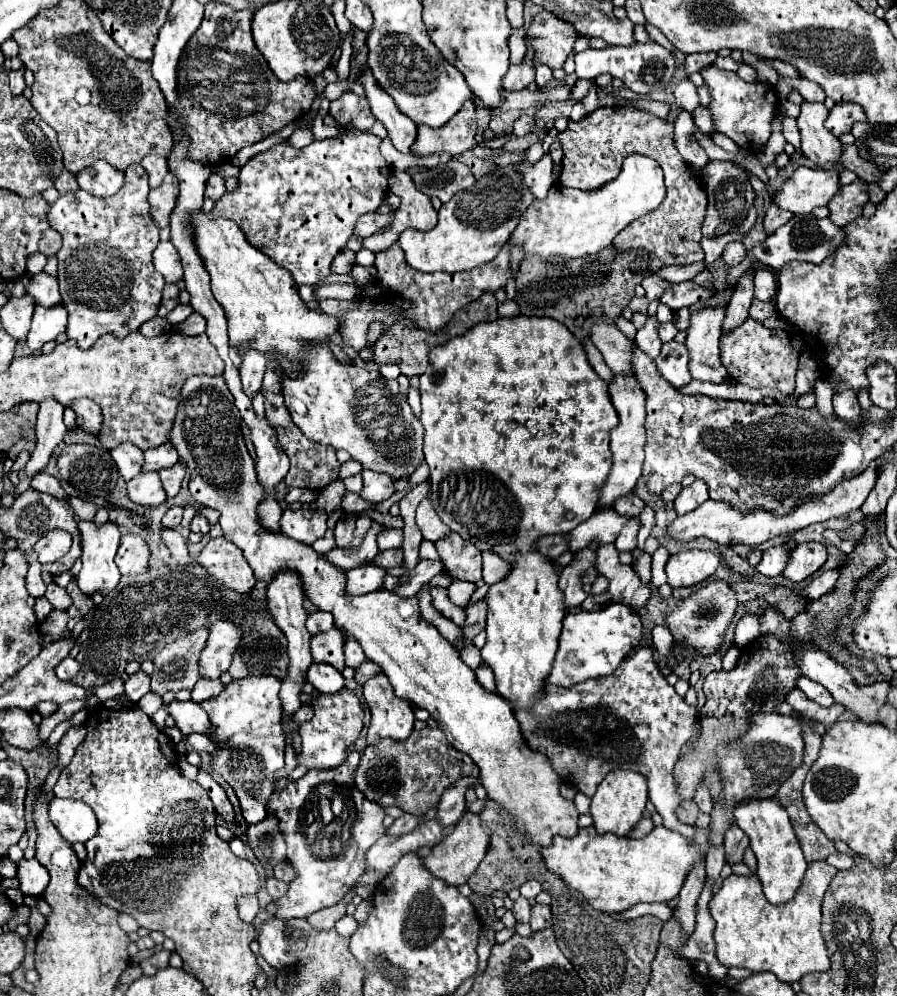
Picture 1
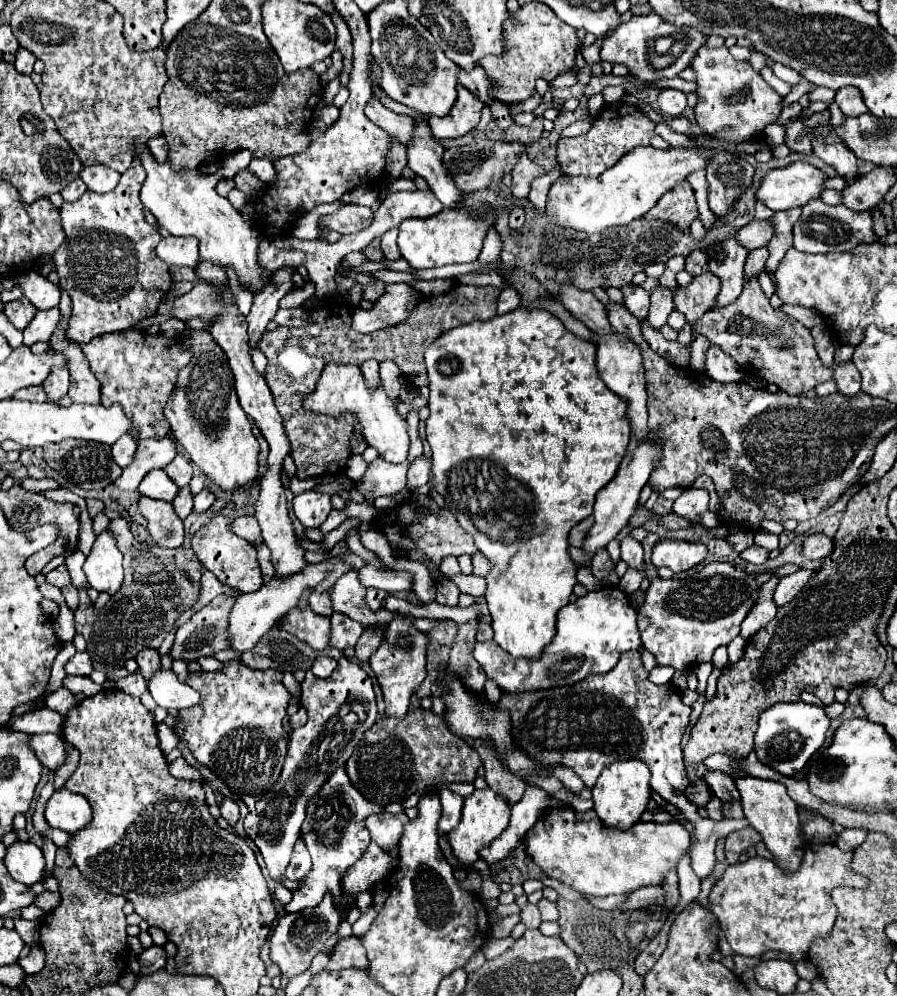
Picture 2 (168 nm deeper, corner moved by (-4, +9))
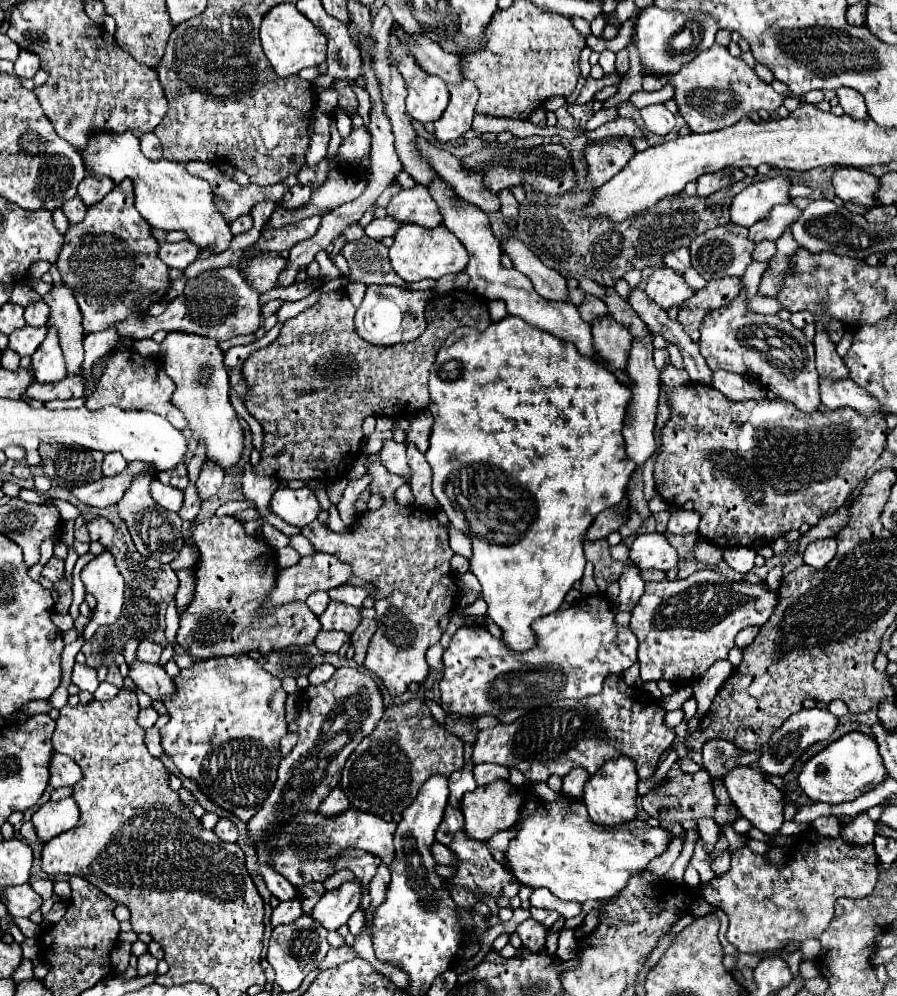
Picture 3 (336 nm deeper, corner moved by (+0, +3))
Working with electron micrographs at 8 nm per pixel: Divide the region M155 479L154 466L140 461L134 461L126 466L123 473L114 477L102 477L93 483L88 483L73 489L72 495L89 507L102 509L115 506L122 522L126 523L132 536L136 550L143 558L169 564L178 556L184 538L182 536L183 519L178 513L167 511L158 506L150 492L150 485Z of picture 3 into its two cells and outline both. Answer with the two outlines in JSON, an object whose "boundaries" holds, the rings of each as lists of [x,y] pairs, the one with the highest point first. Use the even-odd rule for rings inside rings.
{"boundaries":[[[[134,461],[126,466],[123,473],[114,477],[102,477],[93,483],[88,483],[73,489],[72,495],[89,507],[102,509],[115,506],[130,487],[134,475],[149,470],[155,474],[154,466],[140,461]]],[[[149,470],[134,475],[130,487],[124,492],[124,496],[116,503],[115,507],[117,507],[122,522],[126,523],[139,554],[143,558],[151,558],[151,560],[169,564],[178,556],[184,545],[182,536],[183,519],[178,516],[178,513],[167,511],[155,502],[150,492],[150,485],[154,479],[155,474],[149,472]]]]}

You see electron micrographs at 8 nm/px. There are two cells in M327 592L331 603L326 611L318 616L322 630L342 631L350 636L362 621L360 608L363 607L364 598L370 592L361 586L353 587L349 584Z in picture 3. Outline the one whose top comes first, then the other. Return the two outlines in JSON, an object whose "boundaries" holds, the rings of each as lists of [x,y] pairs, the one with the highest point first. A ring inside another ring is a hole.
{"boundaries":[[[[349,584],[341,585],[335,589],[327,591],[331,601],[336,603],[344,603],[352,607],[363,607],[364,598],[370,593],[365,588],[352,586]]],[[[331,601],[326,611],[318,616],[318,619],[322,630],[342,631],[350,636],[362,621],[363,617],[360,612],[361,609],[359,607],[352,607],[344,603]]]]}

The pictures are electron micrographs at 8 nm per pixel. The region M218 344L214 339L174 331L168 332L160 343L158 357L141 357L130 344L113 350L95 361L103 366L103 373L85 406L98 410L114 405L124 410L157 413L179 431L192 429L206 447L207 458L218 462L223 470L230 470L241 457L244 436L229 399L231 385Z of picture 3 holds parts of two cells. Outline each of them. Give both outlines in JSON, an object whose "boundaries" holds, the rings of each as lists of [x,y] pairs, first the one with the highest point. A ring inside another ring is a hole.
{"boundaries":[[[[168,332],[159,345],[158,359],[176,386],[171,395],[172,403],[186,416],[189,429],[200,437],[200,442],[207,449],[207,458],[218,462],[223,470],[230,470],[241,457],[244,436],[229,399],[231,385],[223,364],[224,354],[218,344],[214,339],[196,334]]],[[[128,344],[127,348],[113,350],[96,360],[95,364],[103,366],[103,373],[96,389],[86,399],[86,408],[98,410],[107,405],[114,405],[124,410],[151,411],[165,417],[179,431],[189,428],[186,416],[172,403],[171,395],[176,386],[166,375],[158,357],[141,357],[132,345]]]]}

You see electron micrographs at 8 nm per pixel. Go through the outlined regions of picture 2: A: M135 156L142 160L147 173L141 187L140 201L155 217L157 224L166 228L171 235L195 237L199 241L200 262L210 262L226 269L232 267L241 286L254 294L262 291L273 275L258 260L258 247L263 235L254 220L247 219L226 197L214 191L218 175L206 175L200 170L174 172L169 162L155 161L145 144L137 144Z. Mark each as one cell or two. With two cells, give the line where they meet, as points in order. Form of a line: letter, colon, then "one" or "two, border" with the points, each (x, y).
A: one

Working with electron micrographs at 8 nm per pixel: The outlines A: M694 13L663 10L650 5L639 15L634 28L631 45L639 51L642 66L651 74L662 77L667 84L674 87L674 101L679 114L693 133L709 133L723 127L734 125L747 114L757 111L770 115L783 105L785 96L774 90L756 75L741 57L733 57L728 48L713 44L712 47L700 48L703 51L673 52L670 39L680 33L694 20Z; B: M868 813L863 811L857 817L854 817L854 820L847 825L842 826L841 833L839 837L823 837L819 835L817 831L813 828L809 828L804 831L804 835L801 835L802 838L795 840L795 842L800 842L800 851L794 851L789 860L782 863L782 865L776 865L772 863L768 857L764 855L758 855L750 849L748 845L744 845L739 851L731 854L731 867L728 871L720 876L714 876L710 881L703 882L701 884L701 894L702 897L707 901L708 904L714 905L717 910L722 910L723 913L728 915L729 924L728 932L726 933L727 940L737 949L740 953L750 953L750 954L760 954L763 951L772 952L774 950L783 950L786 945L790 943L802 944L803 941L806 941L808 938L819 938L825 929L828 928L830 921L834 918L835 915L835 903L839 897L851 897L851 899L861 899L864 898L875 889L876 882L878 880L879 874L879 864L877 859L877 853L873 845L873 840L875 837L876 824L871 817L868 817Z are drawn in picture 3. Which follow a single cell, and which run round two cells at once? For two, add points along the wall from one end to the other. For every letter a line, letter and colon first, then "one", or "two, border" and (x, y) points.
A: two, border (694, 53), (677, 70), (666, 74), (663, 78)
B: two, border (840, 836), (849, 842), (859, 844), (872, 843)

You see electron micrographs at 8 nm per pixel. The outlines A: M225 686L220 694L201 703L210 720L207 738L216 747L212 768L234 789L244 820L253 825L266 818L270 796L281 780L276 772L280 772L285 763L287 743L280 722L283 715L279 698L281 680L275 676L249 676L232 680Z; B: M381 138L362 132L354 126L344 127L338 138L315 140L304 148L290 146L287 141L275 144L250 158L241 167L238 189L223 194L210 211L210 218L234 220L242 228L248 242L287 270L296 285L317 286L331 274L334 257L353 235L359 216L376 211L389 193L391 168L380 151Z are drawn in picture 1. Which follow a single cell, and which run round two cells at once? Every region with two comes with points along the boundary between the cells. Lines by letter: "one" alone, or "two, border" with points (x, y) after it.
A: one
B: one

